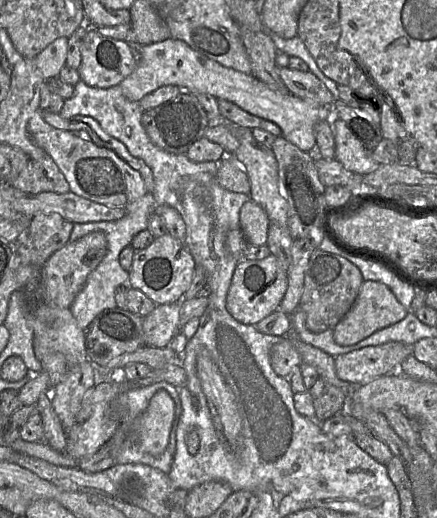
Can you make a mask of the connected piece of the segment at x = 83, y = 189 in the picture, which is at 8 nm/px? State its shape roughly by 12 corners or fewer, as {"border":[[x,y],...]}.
{"border":[[32,135],[70,192],[108,208],[128,203],[131,166],[86,135]]}

